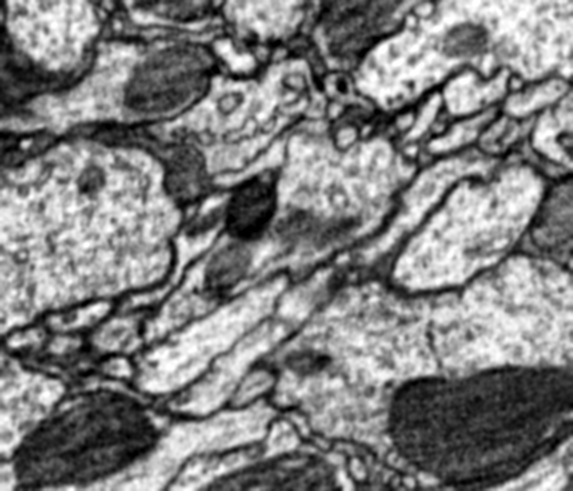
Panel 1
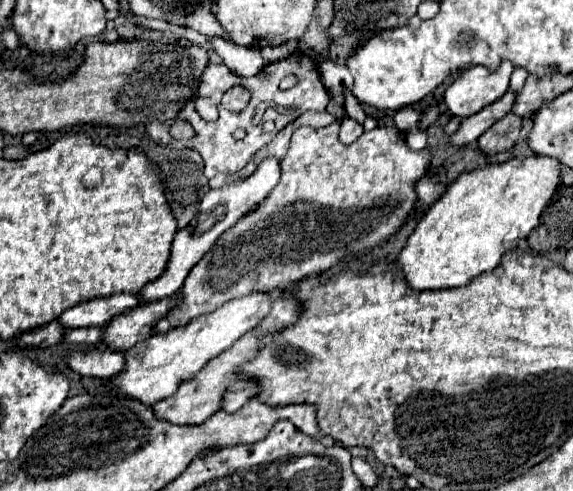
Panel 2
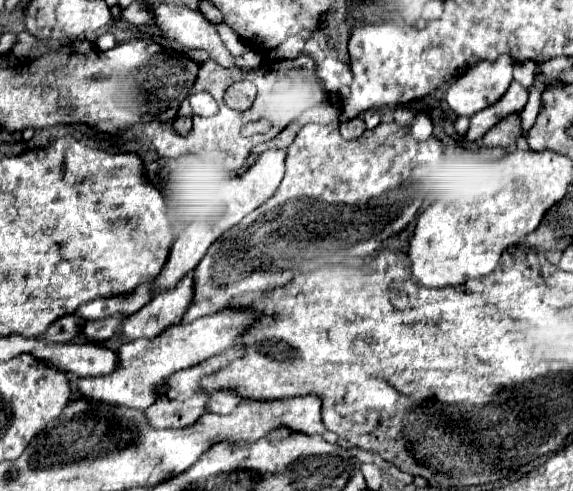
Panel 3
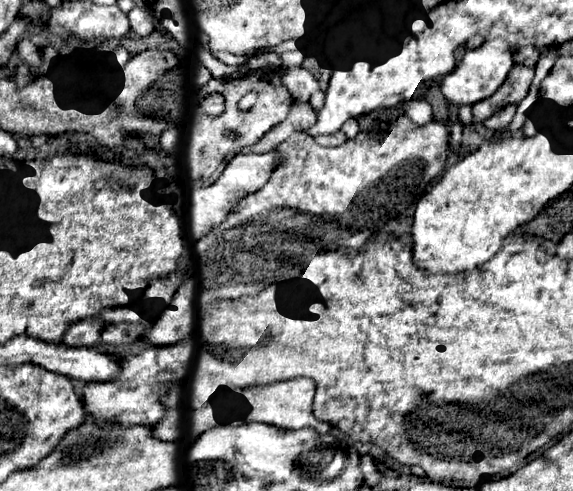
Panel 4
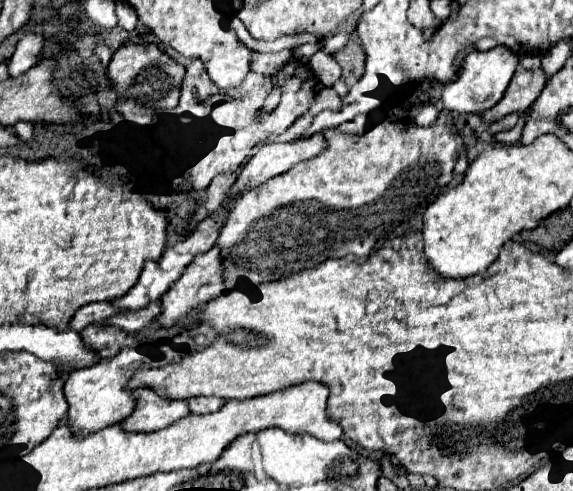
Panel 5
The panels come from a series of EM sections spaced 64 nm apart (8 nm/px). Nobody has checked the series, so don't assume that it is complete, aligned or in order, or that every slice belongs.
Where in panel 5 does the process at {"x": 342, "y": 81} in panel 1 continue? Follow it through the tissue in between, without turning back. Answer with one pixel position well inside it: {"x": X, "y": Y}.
{"x": 324, "y": 66}

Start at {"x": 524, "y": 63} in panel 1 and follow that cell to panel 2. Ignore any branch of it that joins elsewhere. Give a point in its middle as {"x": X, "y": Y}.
{"x": 562, "y": 15}

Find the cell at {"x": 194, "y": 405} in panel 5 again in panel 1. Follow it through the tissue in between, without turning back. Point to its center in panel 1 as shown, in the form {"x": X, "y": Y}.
{"x": 260, "y": 380}

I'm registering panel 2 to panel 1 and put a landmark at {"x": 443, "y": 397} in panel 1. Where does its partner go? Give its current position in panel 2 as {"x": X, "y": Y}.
{"x": 443, "y": 397}

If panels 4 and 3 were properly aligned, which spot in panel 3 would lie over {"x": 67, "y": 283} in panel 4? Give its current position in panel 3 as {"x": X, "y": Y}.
{"x": 63, "y": 273}

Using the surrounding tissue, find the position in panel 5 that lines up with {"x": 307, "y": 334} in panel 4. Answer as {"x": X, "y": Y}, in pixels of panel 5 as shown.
{"x": 316, "y": 344}

